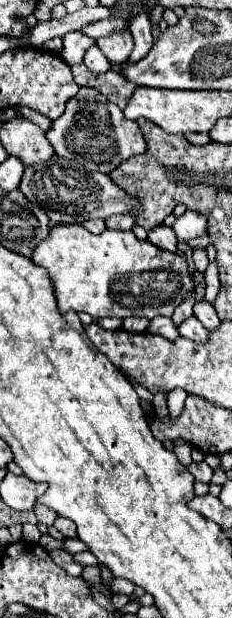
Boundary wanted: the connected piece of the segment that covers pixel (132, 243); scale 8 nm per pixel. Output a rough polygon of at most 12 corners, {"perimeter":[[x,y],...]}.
{"perimeter":[[55,225],[31,259],[61,313],[171,317],[183,257]]}

